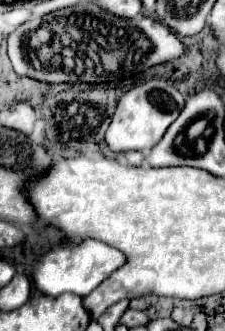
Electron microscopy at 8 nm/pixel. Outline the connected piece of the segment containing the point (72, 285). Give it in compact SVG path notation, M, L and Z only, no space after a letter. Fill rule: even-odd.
M87 239L81 245L75 245L73 249L69 245L55 245L51 251L41 255L33 267L31 267L31 281L35 289L43 295L57 297L61 293L73 293L79 297L89 295L103 279L107 279L115 269L119 269L125 263L125 255L121 251L101 243ZM87 289L87 291L81 291Z

